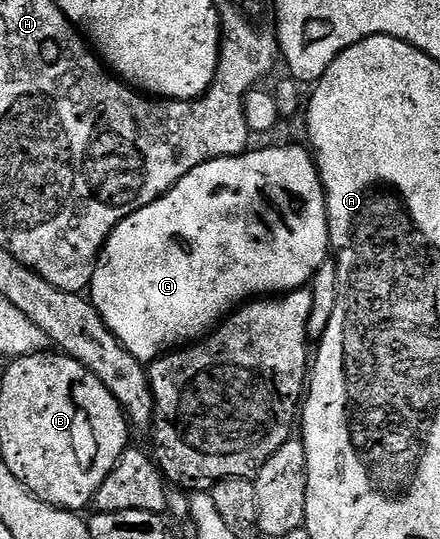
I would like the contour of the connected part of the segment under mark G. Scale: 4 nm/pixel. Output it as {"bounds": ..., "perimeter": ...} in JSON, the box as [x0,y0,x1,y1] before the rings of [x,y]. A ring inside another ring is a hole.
{"bounds":[88,147,332,365],"perimeter":[[[262,147],[259,151],[250,149],[241,155],[208,161],[192,169],[192,173],[184,176],[172,190],[160,196],[155,203],[129,215],[110,235],[104,254],[94,268],[94,279],[88,288],[88,298],[106,327],[144,365],[153,363],[163,353],[193,344],[211,334],[231,312],[255,297],[278,297],[283,293],[305,288],[313,280],[320,265],[328,262],[329,255],[326,254],[331,254],[332,248],[330,219],[326,216],[326,191],[322,187],[322,176],[318,173],[315,156],[303,147]]]}

